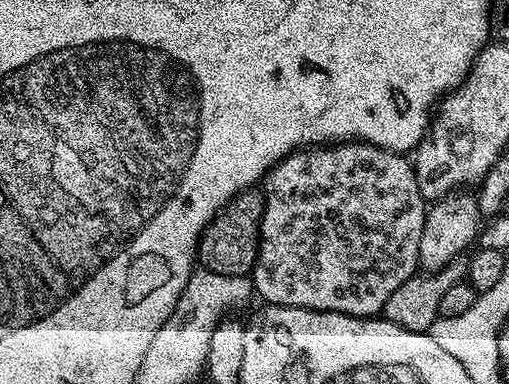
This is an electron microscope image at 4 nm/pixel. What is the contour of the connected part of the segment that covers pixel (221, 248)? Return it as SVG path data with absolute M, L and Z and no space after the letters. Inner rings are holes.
M260 187L247 188L226 208L217 213L197 241L196 259L200 267L215 274L249 276L257 261L257 244L261 241L261 219L265 209L265 194Z

